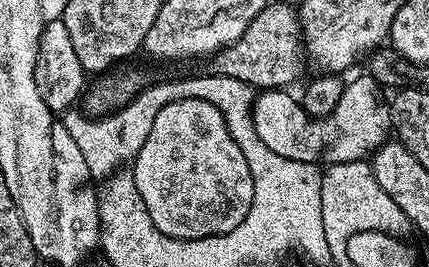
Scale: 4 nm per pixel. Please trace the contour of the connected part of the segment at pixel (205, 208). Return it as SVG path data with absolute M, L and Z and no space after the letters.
M178 99L154 119L142 151L131 162L130 174L146 208L163 235L172 239L201 239L234 231L254 199L254 179L246 155L234 143L226 119L206 99Z

